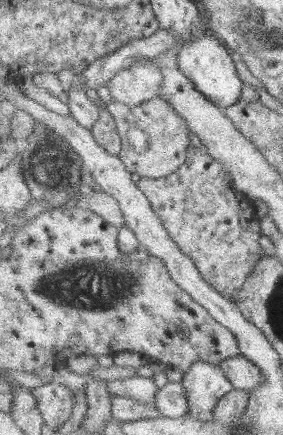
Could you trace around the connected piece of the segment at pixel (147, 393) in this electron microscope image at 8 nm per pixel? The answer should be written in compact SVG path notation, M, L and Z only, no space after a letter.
M134 375L124 379L115 379L107 382L107 392L109 395L118 395L135 399L139 402L152 404L155 408L154 401L157 396L159 387L151 377L142 377Z

